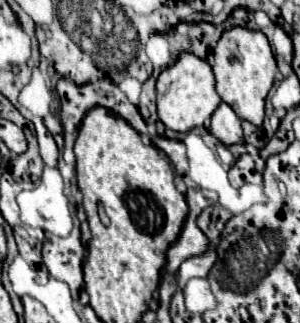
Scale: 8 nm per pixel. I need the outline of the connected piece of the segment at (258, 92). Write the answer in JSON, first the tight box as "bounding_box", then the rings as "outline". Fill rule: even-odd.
{"bounding_box":[211,25,277,125],"outline":[[[239,25],[223,31],[215,45],[211,67],[217,79],[219,97],[231,105],[241,119],[247,119],[253,125],[261,125],[265,115],[265,97],[277,75],[277,61],[265,33]]]}

